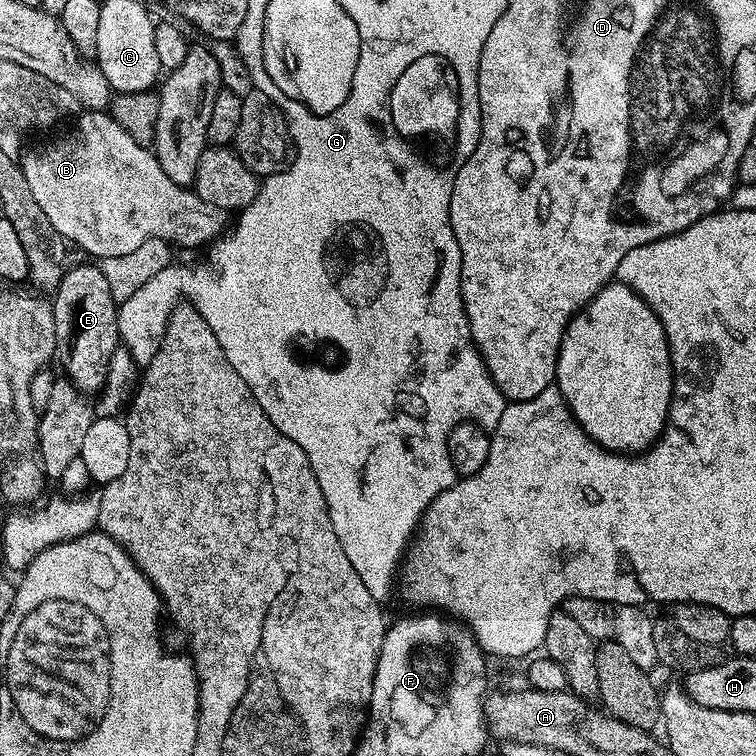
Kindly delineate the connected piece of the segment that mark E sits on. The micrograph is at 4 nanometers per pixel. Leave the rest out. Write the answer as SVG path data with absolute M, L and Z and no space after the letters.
M95 263L92 264L80 264L77 268L69 267L50 300L56 323L56 346L59 355L61 357L64 355L64 368L68 371L67 379L76 387L76 391L85 394L99 393L107 384L110 358L114 350L121 347L116 317L118 303L111 296L110 285L106 282L102 268Z

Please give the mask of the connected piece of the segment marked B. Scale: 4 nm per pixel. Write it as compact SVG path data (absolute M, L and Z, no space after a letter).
M101 109L86 110L83 111L73 123L75 123L74 126L64 136L58 136L32 149L29 147L23 153L20 160L27 186L30 188L32 195L34 195L34 200L38 202L38 206L42 207L42 212L46 214L51 225L58 230L60 236L63 236L65 241L68 241L69 243L74 242L84 251L96 256L94 257L95 259L101 260L106 257L116 257L128 254L137 249L137 247L145 242L146 239L152 237L162 238L177 247L180 245L186 248L194 248L204 243L204 245L211 243L225 231L230 220L229 211L220 206L215 206L212 202L202 200L199 194L195 192L195 189L174 182L174 180L162 170L162 166L158 162L155 153L151 149L144 148L140 143L135 142L134 138L131 138L130 134L127 134L126 130L124 130L121 124L112 117L111 113Z

